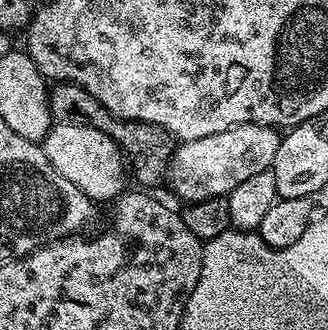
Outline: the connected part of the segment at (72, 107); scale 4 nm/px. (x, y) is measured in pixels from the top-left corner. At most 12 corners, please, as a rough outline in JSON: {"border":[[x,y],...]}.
{"border":[[50,86],[52,122],[105,131],[136,186],[169,173],[173,138],[114,117],[85,87]]}

